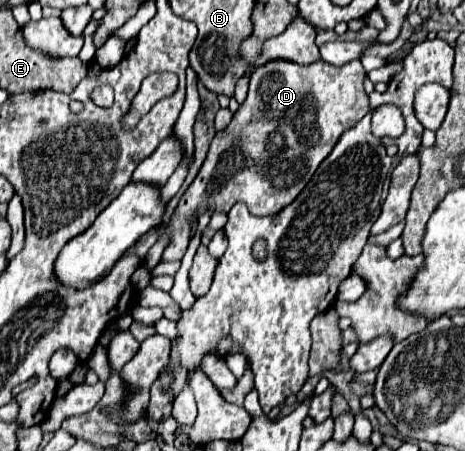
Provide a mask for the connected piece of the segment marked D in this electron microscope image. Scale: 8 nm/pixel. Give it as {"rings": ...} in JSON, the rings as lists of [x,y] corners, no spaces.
{"rings":[[[270,60],[258,66],[246,100],[234,112],[232,122],[216,132],[204,166],[184,192],[170,222],[158,226],[160,236],[170,238],[162,260],[184,256],[192,220],[206,210],[228,214],[236,202],[244,202],[254,216],[276,216],[292,204],[320,162],[330,154],[338,136],[370,110],[362,86],[364,74],[360,60],[344,66],[334,66],[326,60],[312,64]]]}

